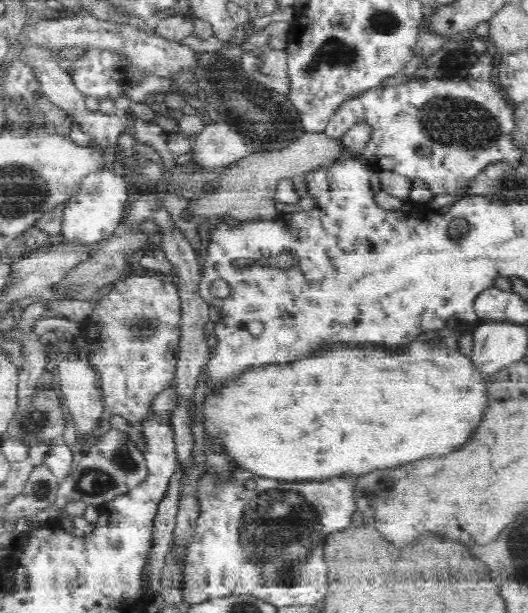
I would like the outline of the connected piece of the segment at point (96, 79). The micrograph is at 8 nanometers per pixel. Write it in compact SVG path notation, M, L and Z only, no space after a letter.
M81 46L84 53L76 60L68 61L65 66L74 81L76 89L85 97L96 99L111 99L127 96L132 88L136 88L140 82L144 82L147 72L142 72L140 67L128 60L128 57L113 48L94 48L93 46Z

